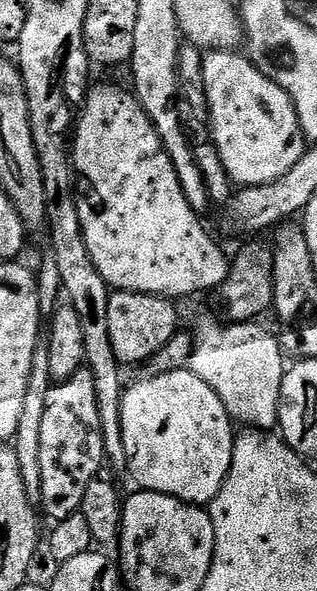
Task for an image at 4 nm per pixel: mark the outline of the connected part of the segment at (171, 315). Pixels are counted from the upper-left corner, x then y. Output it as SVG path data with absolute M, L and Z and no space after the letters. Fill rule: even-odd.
M128 290L114 291L109 300L109 342L113 344L113 352L117 360L124 366L138 367L148 362L155 353L161 352L177 331L179 326L179 314L175 311L176 303L169 298L159 298L155 294L138 294Z

